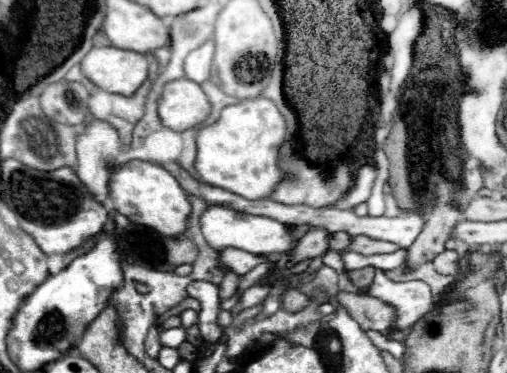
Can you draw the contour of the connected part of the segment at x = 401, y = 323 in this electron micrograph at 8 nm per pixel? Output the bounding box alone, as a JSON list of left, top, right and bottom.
[339,270,435,332]

